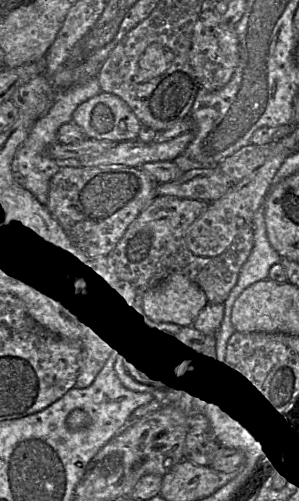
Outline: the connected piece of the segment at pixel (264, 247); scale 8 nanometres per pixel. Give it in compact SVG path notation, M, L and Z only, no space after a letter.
M263 204L253 216L254 246L241 267L237 282L224 302L223 322L228 324L235 301L252 284L268 278L272 265L280 262L280 256L270 245L263 214Z

